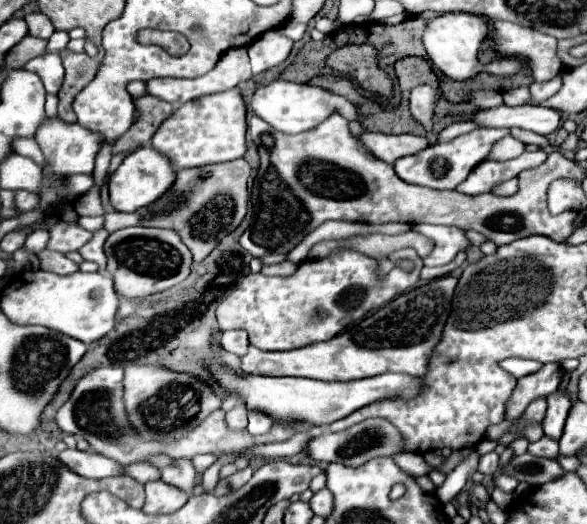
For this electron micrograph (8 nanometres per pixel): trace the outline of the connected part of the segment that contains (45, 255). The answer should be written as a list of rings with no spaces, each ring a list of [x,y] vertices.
[[[42,250],[38,254],[40,258],[40,268],[46,272],[54,272],[54,274],[72,274],[78,270],[78,264],[74,264],[72,260],[68,260],[64,254],[60,252],[50,252],[50,250]]]

